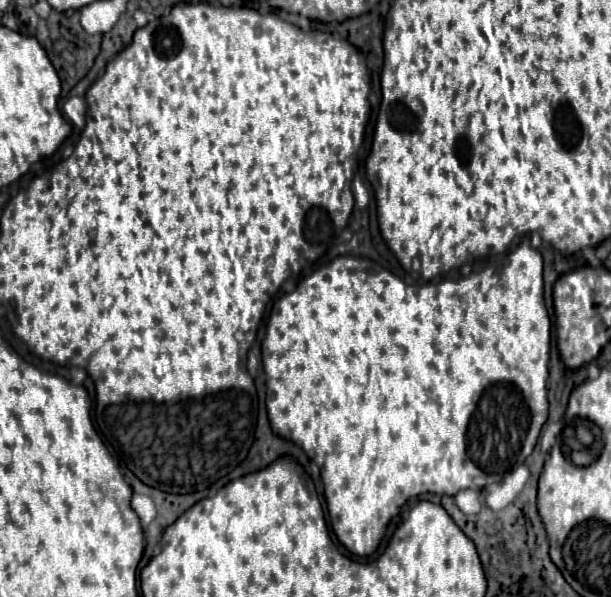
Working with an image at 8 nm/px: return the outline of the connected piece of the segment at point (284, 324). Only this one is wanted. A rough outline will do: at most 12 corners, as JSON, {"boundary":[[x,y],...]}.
{"boundary":[[527,242],[407,286],[335,258],[273,304],[273,434],[371,556],[549,414]]}

